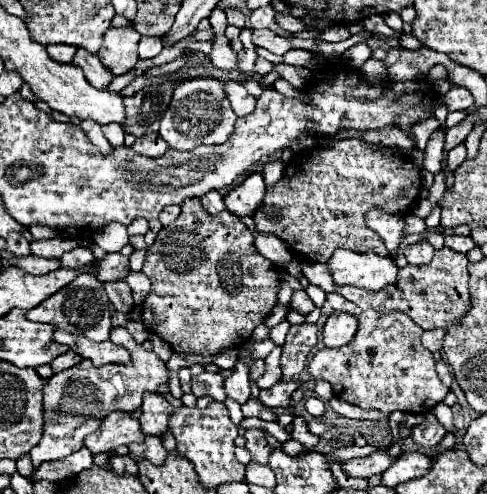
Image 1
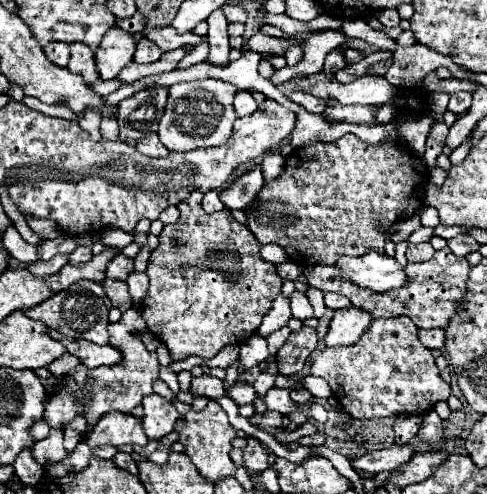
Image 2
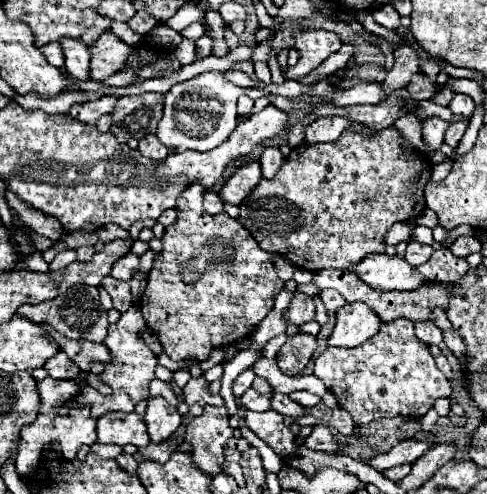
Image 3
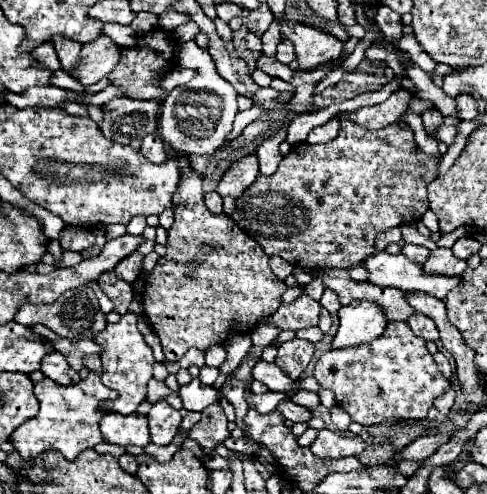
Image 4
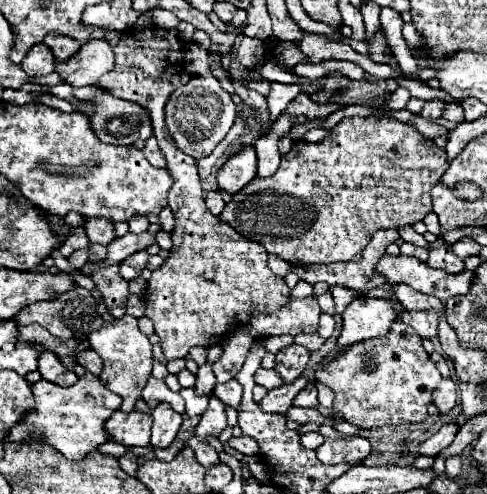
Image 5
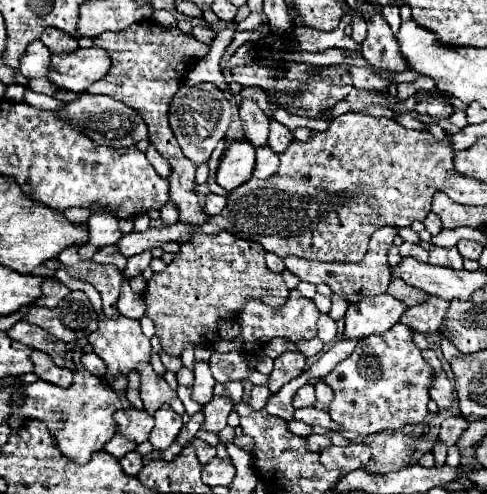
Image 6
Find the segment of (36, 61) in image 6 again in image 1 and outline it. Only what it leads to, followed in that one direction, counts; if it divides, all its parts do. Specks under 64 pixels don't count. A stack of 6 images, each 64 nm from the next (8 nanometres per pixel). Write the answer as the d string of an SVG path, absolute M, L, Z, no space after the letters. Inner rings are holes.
M50 44L48 46L48 54L56 60L56 62L72 62L74 54L76 54L76 46L68 46L68 44Z

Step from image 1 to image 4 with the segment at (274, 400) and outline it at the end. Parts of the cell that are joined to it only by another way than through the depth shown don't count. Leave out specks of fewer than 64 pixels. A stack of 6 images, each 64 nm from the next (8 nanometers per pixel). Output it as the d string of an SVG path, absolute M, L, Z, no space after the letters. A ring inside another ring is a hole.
M284 400L280 402L280 408L276 408L284 418L292 420L292 422L308 422L312 418L312 412L304 406L298 406L294 404L292 400Z

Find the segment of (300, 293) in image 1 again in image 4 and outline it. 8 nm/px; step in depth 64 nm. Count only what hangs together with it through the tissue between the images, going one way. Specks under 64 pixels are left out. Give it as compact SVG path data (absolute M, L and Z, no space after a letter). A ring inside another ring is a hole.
M302 294L290 304L282 304L270 318L266 318L270 324L280 326L282 330L300 330L308 326L318 324L320 304L312 300L310 296Z

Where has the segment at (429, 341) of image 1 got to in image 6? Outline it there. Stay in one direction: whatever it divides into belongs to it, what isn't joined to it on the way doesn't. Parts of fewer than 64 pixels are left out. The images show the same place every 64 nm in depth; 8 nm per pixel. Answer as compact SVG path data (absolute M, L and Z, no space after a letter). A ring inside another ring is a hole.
M430 298L424 304L408 308L404 312L404 316L400 318L400 322L406 324L408 328L416 330L416 332L432 334L432 332L438 332L440 324L444 320L446 308L448 308L448 302L444 302L440 298Z

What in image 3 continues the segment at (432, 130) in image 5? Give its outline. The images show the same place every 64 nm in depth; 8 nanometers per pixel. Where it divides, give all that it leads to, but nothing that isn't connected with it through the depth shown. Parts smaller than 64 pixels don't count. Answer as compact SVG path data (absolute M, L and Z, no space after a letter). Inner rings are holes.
M462 118L462 120L458 120L458 122L449 124L444 136L444 142L448 144L450 148L456 148L458 142L460 142L460 138L462 138L462 134L464 134L466 128L468 128L468 124L470 124L470 118Z

